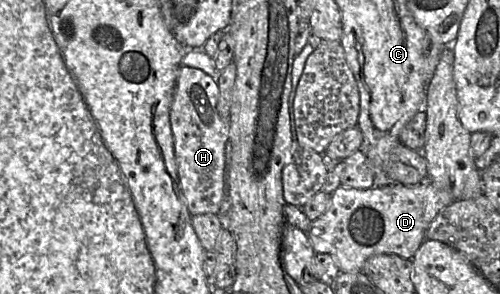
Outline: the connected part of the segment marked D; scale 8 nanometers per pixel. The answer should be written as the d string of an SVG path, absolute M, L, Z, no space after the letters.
M430 180L418 185L391 183L363 190L340 186L331 195L326 211L311 221L307 234L315 253L330 254L335 258L340 272L362 272L365 261L374 255L395 254L411 259L426 239L426 231L436 215L446 206L456 201L451 191L436 188Z

